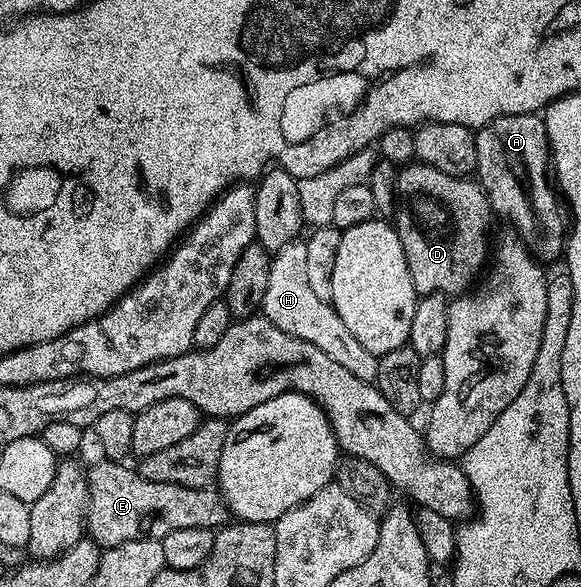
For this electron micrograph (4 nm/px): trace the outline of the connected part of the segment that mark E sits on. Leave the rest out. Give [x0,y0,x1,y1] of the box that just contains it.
[86,460,229,548]

